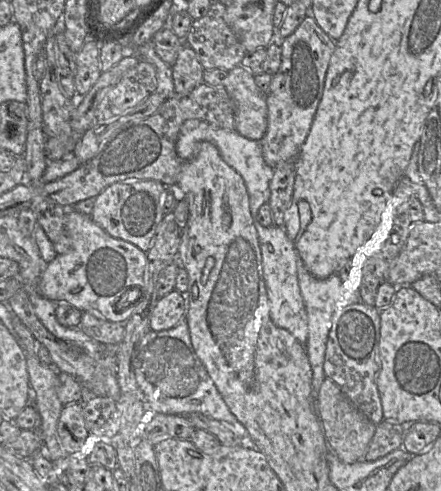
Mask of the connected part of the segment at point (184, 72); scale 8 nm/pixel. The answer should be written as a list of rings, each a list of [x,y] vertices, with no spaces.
[[[183,44],[172,66],[175,96],[186,96],[203,82],[204,70],[194,50]]]

